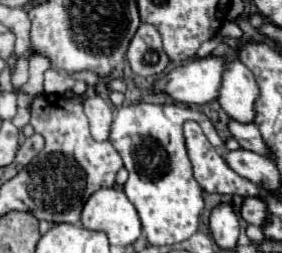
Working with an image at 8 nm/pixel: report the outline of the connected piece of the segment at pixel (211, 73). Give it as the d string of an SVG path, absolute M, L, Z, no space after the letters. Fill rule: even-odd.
M207 56L173 68L153 84L153 94L167 94L181 104L205 104L217 98L225 60Z

